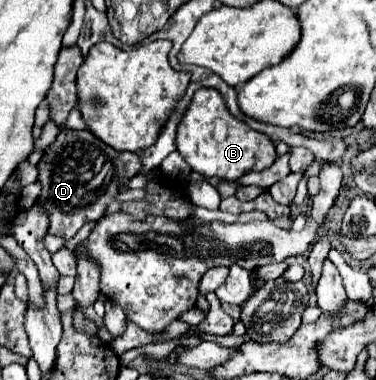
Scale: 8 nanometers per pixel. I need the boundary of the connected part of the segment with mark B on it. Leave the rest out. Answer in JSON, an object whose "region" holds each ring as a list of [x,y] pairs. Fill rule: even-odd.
{"region":[[[198,89],[194,93],[192,103],[176,129],[176,151],[192,171],[202,173],[206,179],[220,177],[228,181],[234,181],[248,171],[262,171],[276,159],[274,143],[266,135],[256,133],[246,123],[234,119],[216,89]]]}

